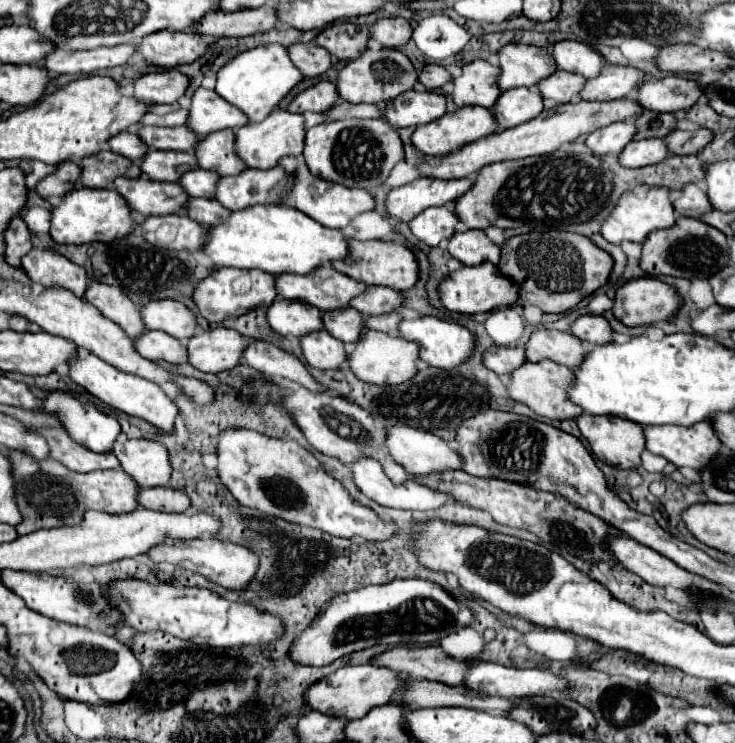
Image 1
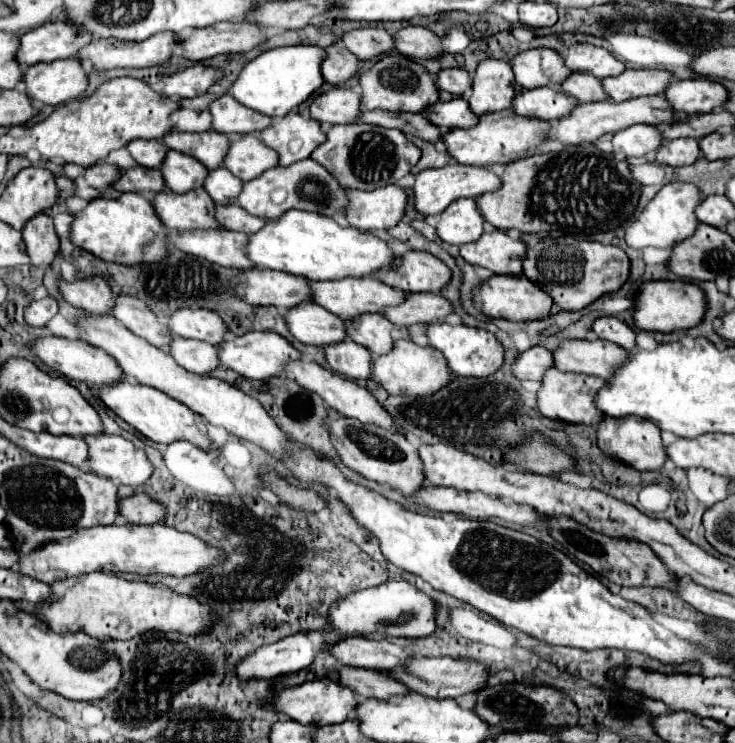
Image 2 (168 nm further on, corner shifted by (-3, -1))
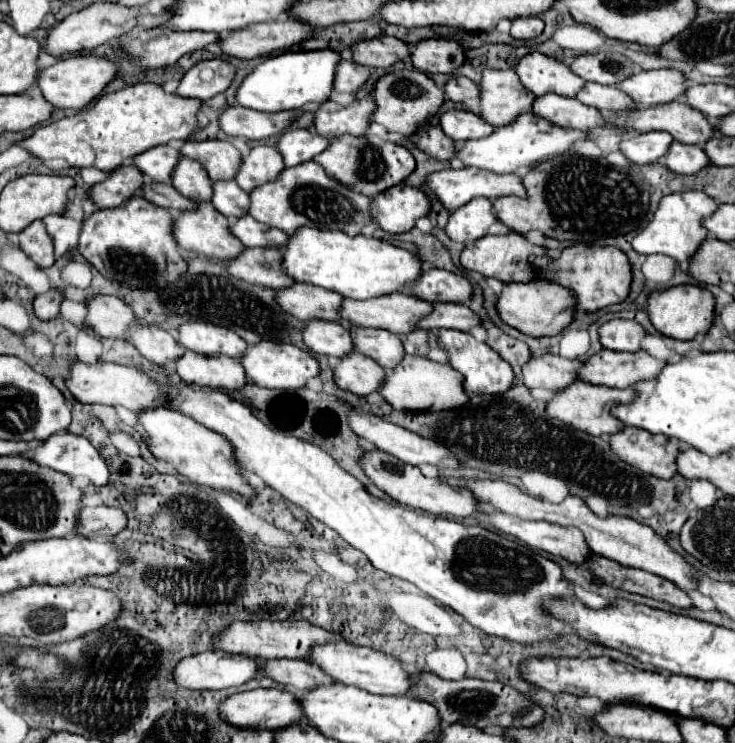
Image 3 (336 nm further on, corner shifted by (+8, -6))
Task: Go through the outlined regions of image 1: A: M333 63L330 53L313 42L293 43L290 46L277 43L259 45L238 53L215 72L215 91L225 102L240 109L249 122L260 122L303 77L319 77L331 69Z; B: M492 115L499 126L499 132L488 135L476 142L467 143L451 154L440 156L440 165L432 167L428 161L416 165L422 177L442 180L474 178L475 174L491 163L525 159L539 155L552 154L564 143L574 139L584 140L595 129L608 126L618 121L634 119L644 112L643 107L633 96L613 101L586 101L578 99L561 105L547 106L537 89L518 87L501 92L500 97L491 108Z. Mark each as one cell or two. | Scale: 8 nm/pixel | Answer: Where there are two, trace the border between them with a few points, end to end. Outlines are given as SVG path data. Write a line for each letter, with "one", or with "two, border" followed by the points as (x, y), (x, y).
A: two, border (287, 46), (287, 56), (303, 76)
B: two, border (546, 105), (535, 116), (500, 131)

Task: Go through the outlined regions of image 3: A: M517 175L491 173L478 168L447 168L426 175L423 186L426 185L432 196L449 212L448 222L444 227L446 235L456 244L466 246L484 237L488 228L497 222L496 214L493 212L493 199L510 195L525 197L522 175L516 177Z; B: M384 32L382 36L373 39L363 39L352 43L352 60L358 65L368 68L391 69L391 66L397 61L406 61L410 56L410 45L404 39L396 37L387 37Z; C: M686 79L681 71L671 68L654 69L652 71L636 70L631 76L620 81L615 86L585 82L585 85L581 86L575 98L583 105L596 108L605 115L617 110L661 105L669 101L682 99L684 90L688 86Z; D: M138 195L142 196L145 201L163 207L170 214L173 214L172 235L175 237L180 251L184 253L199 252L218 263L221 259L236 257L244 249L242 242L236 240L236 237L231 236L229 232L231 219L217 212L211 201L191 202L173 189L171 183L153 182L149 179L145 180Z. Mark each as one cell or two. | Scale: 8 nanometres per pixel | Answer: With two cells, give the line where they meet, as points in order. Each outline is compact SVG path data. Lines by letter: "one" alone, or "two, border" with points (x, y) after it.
A: two, border (491, 200), (478, 196), (449, 212)
B: one
C: two, border (615, 86), (627, 96), (638, 106)
D: two, border (197, 203), (191, 208), (182, 209), (173, 216)

